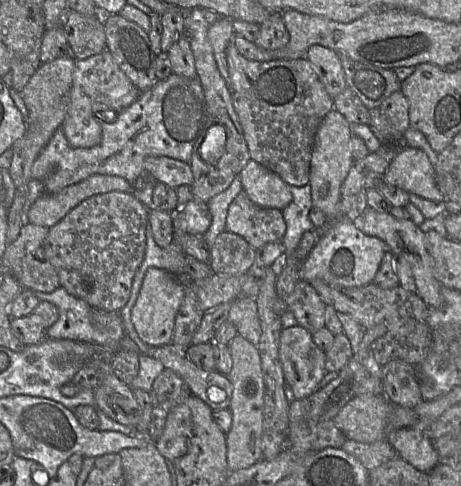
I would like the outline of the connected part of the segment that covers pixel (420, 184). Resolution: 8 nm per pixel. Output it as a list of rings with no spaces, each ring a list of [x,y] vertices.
[[[400,148],[380,179],[432,201],[444,199],[436,184],[434,166],[419,148]]]

